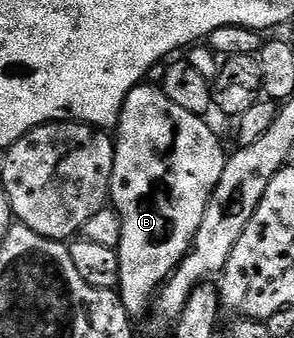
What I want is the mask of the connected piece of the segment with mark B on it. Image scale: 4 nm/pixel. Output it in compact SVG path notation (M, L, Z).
M140 84L132 88L125 104L119 113L119 124L113 134L115 143L115 159L113 160L113 176L111 177L111 192L109 195L110 205L119 214L121 220L121 240L119 241L119 263L121 272L119 273L119 284L117 293L123 302L132 319L139 320L143 313L152 309L153 303L158 295L160 286L170 278L172 272L183 263L183 257L191 251L193 240L197 236L197 228L201 228L201 216L205 216L205 208L209 204L209 196L213 188L217 188L217 180L221 180L221 172L225 172L228 151L223 151L223 146L219 143L219 138L215 135L213 127L207 123L206 117L187 111L186 108L180 108L165 96L165 92L158 85Z

